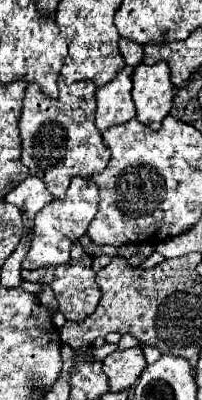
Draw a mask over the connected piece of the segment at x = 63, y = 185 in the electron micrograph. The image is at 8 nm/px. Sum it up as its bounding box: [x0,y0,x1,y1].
[19,81,109,199]

